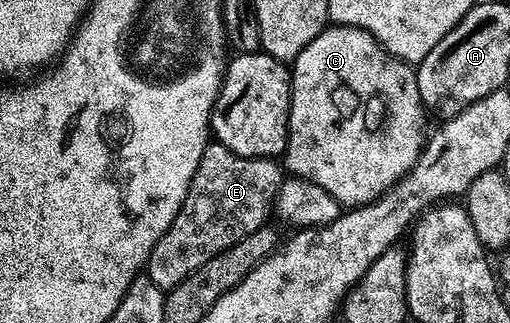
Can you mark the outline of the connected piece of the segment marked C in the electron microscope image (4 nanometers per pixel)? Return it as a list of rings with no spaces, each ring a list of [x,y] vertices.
[[[331,24],[323,29],[300,55],[292,62],[292,72],[290,74],[290,134],[286,137],[286,151],[284,154],[285,168],[290,171],[300,171],[301,176],[308,177],[315,181],[328,195],[332,195],[342,207],[357,207],[359,205],[369,205],[371,201],[382,196],[389,191],[399,179],[410,171],[416,163],[416,159],[422,154],[424,144],[424,133],[422,128],[426,125],[427,110],[424,108],[418,90],[418,75],[415,66],[408,61],[402,61],[399,57],[383,49],[382,44],[373,37],[371,33],[364,29],[358,29],[355,25]]]

